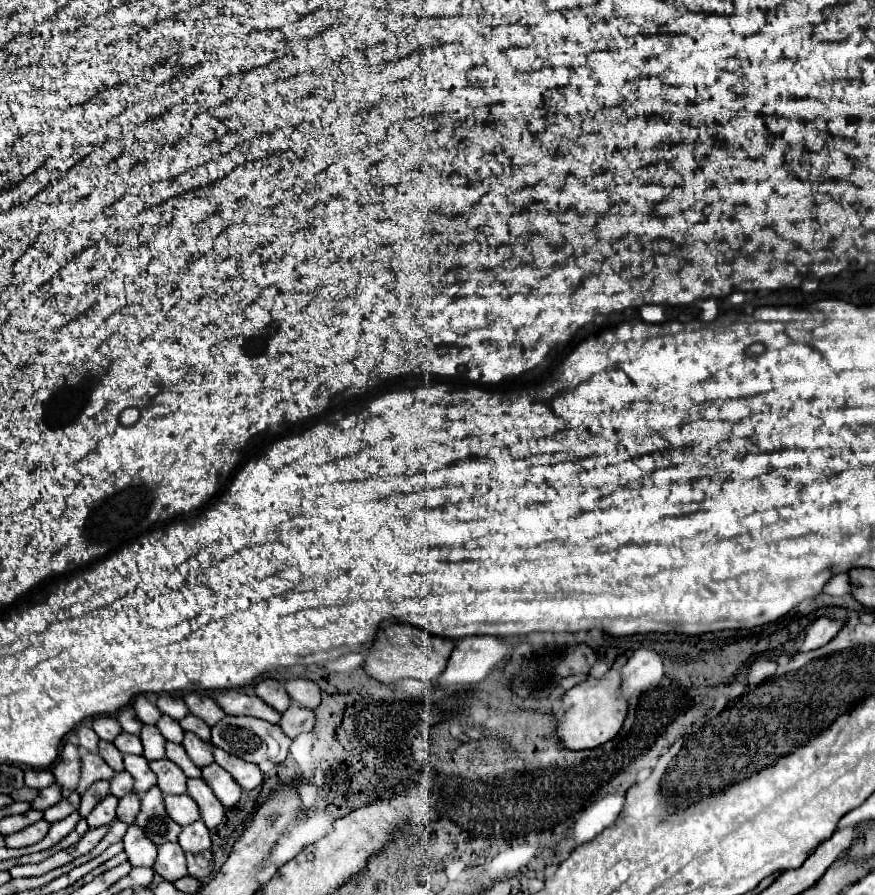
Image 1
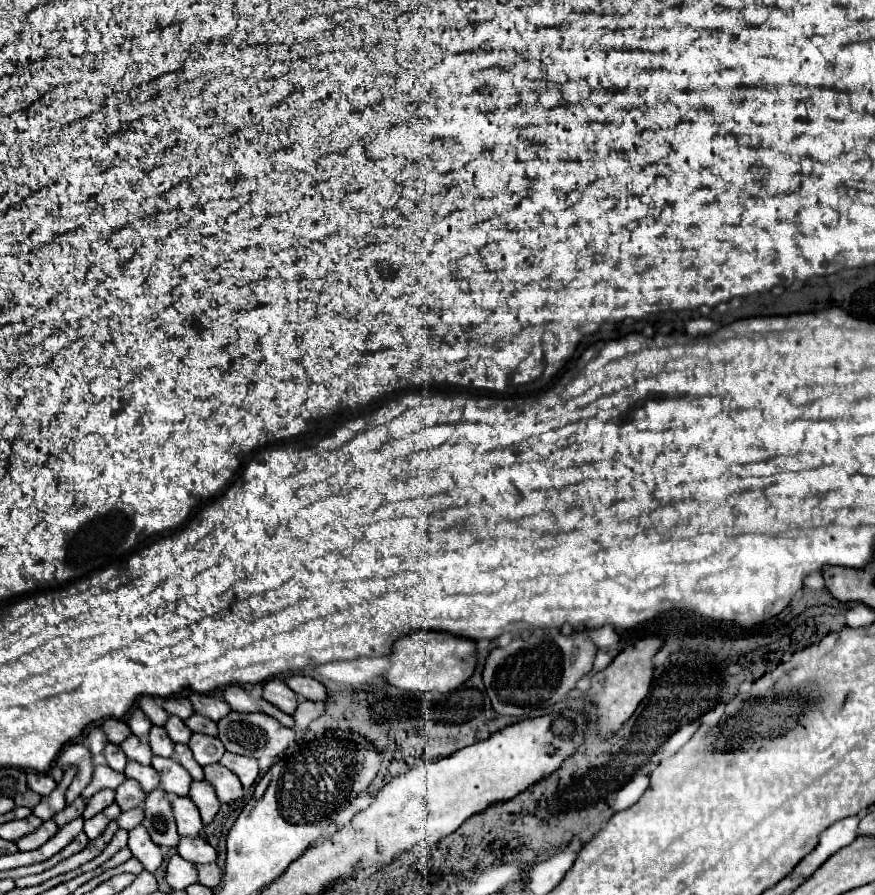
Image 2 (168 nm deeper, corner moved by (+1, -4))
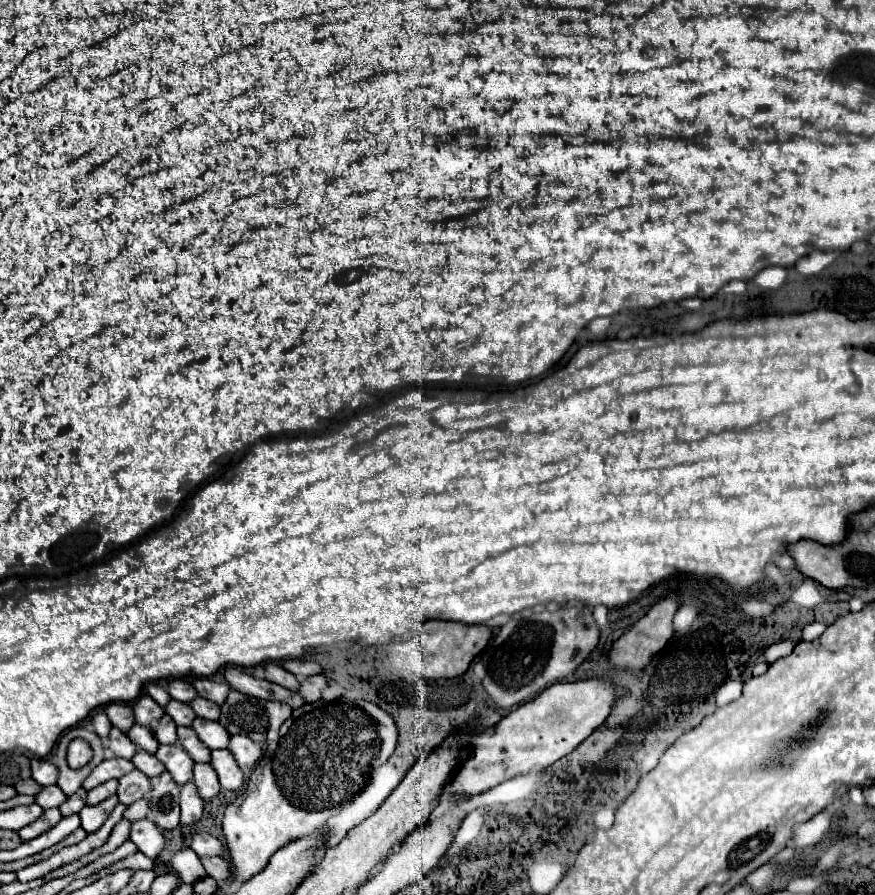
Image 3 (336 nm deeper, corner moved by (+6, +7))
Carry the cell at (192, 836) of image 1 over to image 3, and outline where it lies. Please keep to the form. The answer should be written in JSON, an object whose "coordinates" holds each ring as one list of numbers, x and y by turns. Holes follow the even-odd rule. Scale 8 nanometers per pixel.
{"coordinates":[[199,833,191,841,191,849,199,857,209,857,209,855,223,855,223,843,207,833]]}

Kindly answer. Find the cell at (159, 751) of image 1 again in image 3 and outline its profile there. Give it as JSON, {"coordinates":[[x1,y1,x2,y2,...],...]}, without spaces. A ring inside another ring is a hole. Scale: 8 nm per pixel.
{"coordinates":[[163,715,155,725,155,737,159,743,177,743,177,725,169,715]]}

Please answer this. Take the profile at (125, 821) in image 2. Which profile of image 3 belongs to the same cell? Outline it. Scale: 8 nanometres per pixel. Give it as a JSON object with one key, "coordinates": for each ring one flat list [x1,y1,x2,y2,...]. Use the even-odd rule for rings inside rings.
{"coordinates":[[141,799,141,801,137,801,137,803,133,803,133,805,127,807,125,819,129,819,129,821,145,819,147,817,147,811,149,811,149,803,147,803,147,799]]}

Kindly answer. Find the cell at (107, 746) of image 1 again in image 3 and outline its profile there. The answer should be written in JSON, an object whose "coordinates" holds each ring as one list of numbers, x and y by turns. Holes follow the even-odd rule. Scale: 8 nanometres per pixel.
{"coordinates":[[113,727,113,729,111,729,109,739,111,739,109,749,111,749,117,757,133,759,133,755,137,753,137,745,133,745,133,741,129,741,129,737,127,737,123,731,119,731,117,727]]}

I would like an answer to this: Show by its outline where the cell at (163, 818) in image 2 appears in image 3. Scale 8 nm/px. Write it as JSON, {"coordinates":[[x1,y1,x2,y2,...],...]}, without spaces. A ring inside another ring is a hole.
{"coordinates":[[163,771,153,779,153,789,149,793,149,819,161,829,175,829,179,825,179,791,181,787]]}

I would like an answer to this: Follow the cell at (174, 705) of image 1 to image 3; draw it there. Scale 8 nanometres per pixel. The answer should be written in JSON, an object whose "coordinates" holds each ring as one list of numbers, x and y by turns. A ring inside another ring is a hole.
{"coordinates":[[173,679,173,681,169,681,167,691,169,691,169,695,171,695,173,699,185,701,185,703,189,703,189,701,193,701,193,699,197,697,197,691,193,689,193,685,191,685,189,681,183,681,183,679]]}

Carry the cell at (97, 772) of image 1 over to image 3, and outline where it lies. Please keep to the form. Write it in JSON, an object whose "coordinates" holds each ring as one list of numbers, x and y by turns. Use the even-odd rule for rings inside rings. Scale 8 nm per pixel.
{"coordinates":[[105,759,91,771,91,775,85,779,83,787,87,791,91,791,93,787,97,787,109,779,121,779,123,775,131,773,133,769,135,769,135,765,127,759]]}

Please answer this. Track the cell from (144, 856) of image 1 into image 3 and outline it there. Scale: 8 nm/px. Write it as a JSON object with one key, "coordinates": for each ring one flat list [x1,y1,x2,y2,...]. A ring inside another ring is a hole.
{"coordinates":[[141,819,133,823,131,841,139,847,141,853,145,853,151,859,155,859,163,851,163,845,165,845,163,833,159,833,159,827,151,823,149,819]]}

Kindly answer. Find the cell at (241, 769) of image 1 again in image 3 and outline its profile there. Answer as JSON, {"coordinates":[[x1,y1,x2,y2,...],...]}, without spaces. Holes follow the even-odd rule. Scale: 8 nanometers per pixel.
{"coordinates":[[233,735,229,743,229,751,235,755,241,769,253,769,257,759,261,757,261,747,253,739,245,735]]}

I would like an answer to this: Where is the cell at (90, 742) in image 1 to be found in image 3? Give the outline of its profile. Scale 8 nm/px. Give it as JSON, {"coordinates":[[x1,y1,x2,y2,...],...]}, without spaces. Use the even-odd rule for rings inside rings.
{"coordinates":[[97,713,97,715,91,719,91,723,93,723,95,733,97,733,101,739,105,739,105,737,109,735,109,729,113,727,111,721,109,721,109,717,107,717,105,713]]}

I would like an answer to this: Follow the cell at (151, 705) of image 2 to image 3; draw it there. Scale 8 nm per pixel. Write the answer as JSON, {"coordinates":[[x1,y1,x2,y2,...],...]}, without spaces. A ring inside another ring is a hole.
{"coordinates":[[149,683,149,685,147,685,147,693,149,693,161,707,163,707,167,701,171,701,171,699,169,699,169,693,167,693,159,683]]}

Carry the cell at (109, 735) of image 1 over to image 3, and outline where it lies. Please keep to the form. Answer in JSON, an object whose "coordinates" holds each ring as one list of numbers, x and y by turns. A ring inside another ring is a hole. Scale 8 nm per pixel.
{"coordinates":[[111,703,105,711,111,719,111,723,115,727,119,727,123,733,127,733,131,727,133,727,133,707,131,705,125,705,125,703]]}

